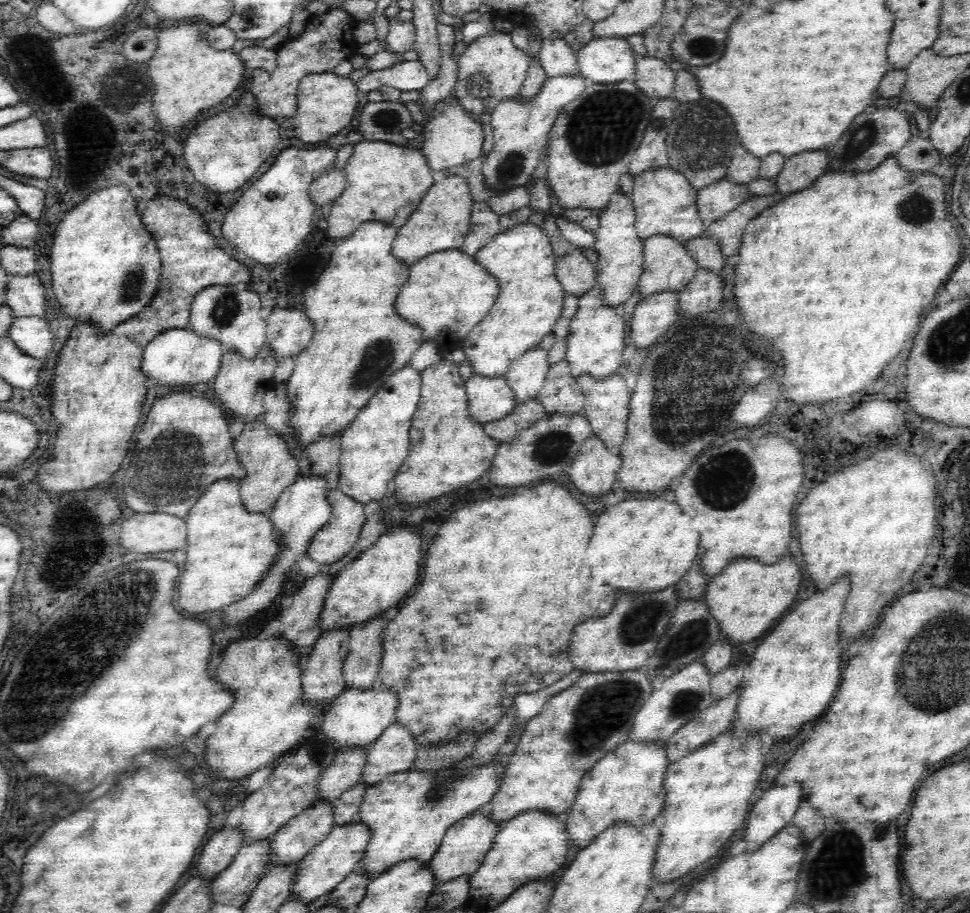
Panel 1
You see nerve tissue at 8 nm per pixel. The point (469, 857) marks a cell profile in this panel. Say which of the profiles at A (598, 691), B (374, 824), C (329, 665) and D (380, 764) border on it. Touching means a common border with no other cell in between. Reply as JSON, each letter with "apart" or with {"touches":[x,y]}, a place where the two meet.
{"A":{"touches":[489,817]},"B":{"touches":[449,827]},"C":"apart","D":"apart"}

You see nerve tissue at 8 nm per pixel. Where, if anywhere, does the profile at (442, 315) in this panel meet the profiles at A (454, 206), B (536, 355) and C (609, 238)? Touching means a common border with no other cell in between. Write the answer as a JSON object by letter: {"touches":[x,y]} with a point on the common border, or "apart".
{"A":{"touches":[433,253]},"B":"apart","C":"apart"}

